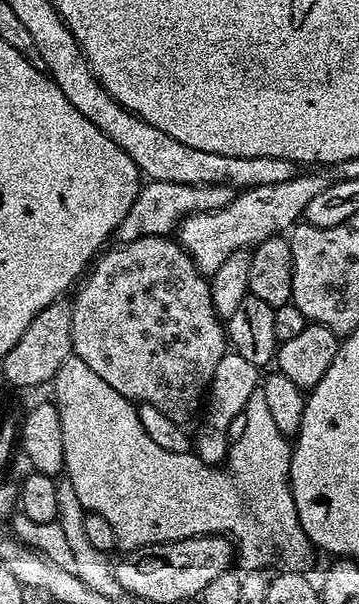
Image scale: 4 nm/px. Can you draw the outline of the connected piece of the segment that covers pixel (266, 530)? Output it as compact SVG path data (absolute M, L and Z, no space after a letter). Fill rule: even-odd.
M74 357L66 359L61 365L61 369L55 374L54 387L53 402L59 409L59 420L61 421L65 479L71 482L71 487L75 490L75 499L83 506L84 512L95 511L101 517L105 517L105 521L109 521L109 525L113 525L113 533L117 533L120 548L148 547L154 543L181 541L198 535L228 535L233 544L234 554L237 556L237 563L240 563L238 566L243 571L257 571L266 568L268 566L266 563L280 559L284 563L282 565L284 568L300 573L310 572L313 544L309 541L305 529L301 529L301 517L297 517L297 505L293 501L293 493L291 492L291 453L293 447L288 436L283 435L281 429L277 429L277 421L273 421L273 412L270 411L269 404L265 401L265 393L262 389L255 391L253 397L249 397L245 412L247 416L245 433L241 433L241 437L230 444L225 463L226 466L231 466L231 471L222 471L224 469L222 466L203 463L199 460L199 456L194 453L187 455L161 449L160 445L157 445L142 428L141 421L138 419L138 406L121 393L117 393L117 389L113 389L113 385L101 381L101 377L97 377L97 373L93 373L93 369L89 369L89 365L85 365L85 361Z

